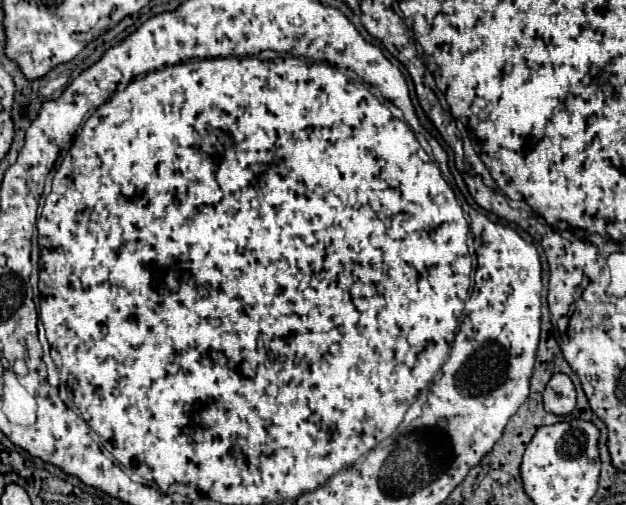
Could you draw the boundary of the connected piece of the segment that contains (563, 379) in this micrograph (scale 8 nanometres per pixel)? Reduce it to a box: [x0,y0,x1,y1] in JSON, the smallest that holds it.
[544,373,576,415]

